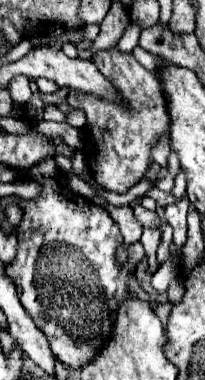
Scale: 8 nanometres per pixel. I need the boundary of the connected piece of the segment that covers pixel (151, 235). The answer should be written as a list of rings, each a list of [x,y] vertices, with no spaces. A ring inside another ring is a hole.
[[[144,228],[144,234],[142,234],[140,242],[146,250],[148,260],[150,260],[150,272],[154,272],[158,268],[158,264],[154,260],[156,260],[156,248],[160,244],[160,230],[158,228]]]

